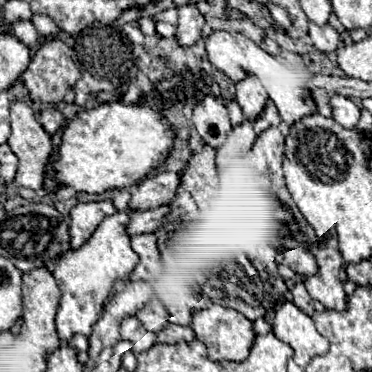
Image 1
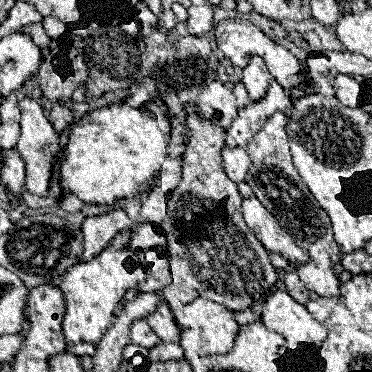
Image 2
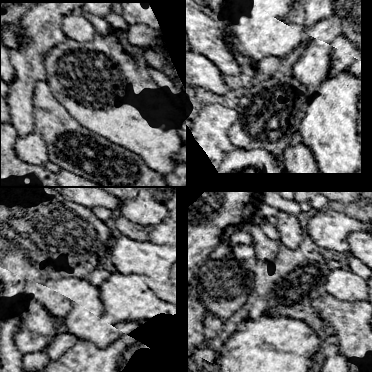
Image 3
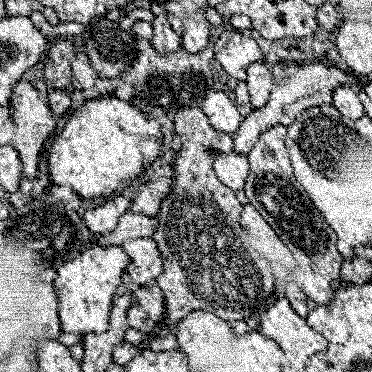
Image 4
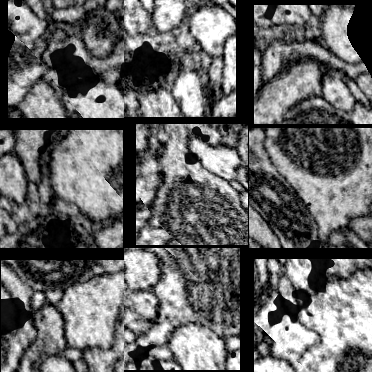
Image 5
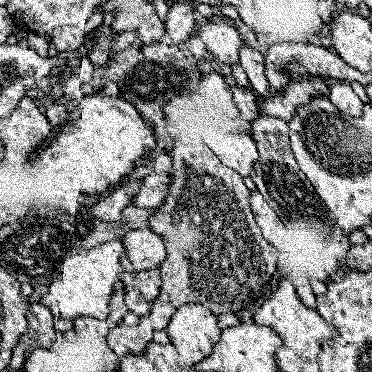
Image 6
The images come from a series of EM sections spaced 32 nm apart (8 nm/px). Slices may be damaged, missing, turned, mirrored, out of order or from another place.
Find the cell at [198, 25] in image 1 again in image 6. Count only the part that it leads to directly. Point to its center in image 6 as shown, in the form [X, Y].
[181, 24]

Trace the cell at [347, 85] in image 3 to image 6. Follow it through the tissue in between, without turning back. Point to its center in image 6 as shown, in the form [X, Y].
[83, 281]

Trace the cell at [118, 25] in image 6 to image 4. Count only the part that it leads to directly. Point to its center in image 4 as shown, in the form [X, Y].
[142, 30]

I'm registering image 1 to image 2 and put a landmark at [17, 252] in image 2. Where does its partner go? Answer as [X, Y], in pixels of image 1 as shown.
[8, 237]

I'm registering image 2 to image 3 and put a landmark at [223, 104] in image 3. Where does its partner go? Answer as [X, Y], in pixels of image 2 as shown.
[4, 212]

